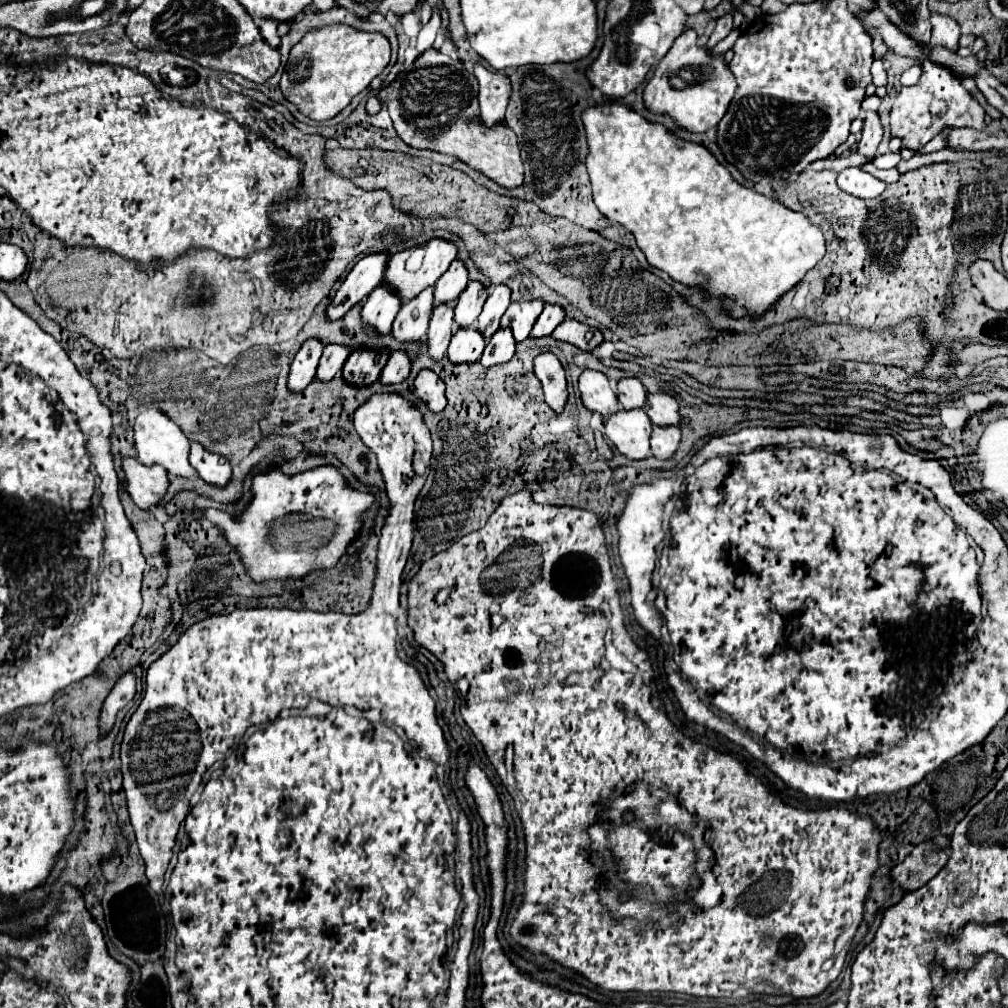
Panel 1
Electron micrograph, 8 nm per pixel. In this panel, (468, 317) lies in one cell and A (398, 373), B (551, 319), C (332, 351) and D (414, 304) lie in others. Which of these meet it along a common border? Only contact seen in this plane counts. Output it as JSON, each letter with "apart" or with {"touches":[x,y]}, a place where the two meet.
{"A":"apart","B":"apart","C":"apart","D":"apart"}

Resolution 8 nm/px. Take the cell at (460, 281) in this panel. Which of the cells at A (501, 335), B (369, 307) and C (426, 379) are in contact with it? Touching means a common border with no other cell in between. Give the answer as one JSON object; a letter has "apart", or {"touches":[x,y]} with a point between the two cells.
{"A":"apart","B":"apart","C":"apart"}

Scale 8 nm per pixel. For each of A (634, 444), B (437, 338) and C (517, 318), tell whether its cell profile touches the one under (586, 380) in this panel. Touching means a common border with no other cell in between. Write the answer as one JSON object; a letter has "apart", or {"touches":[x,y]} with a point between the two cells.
{"A":{"touches":[612,413]},"B":"apart","C":"apart"}

